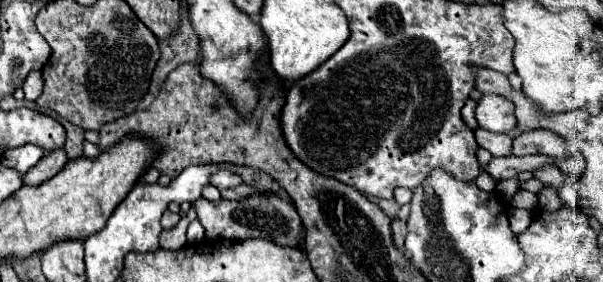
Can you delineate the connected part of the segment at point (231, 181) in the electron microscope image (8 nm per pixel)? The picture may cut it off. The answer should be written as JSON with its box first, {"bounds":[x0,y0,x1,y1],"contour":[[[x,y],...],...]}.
{"bounds":[212,170,242,190],"contour":[[[220,170],[212,176],[212,186],[216,186],[218,190],[234,188],[234,186],[240,186],[240,184],[242,184],[242,178],[234,172],[228,172],[228,170]]]}

